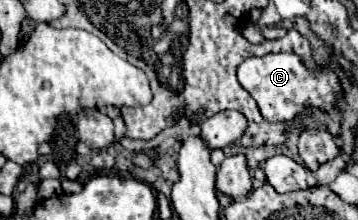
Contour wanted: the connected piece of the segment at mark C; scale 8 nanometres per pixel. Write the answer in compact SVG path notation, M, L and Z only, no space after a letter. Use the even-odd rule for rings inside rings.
M267 54L267 56L261 56L261 58L255 58L255 56L247 58L237 68L237 80L253 96L253 100L257 102L257 106L261 110L261 116L269 122L293 120L297 114L301 114L309 106L315 106L319 110L331 110L335 106L335 102L339 100L339 96L341 96L339 80L331 70L309 72L295 54Z

